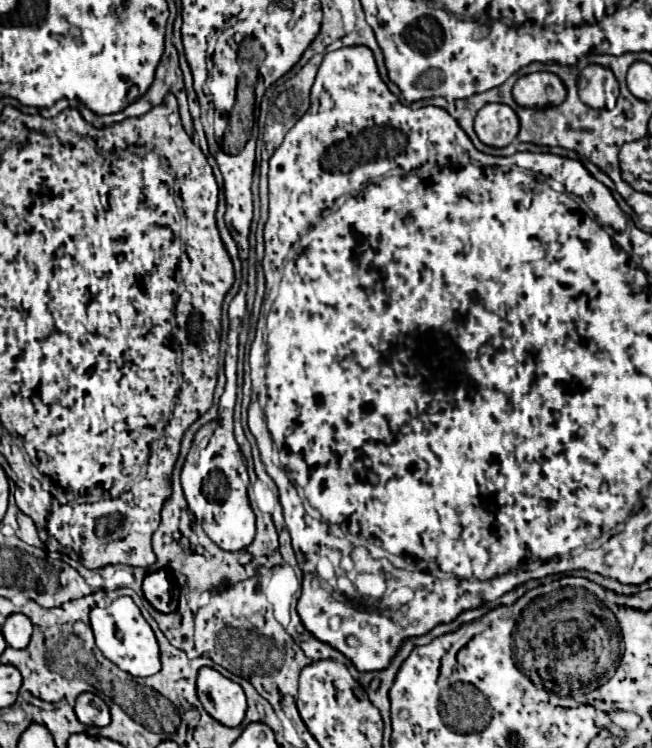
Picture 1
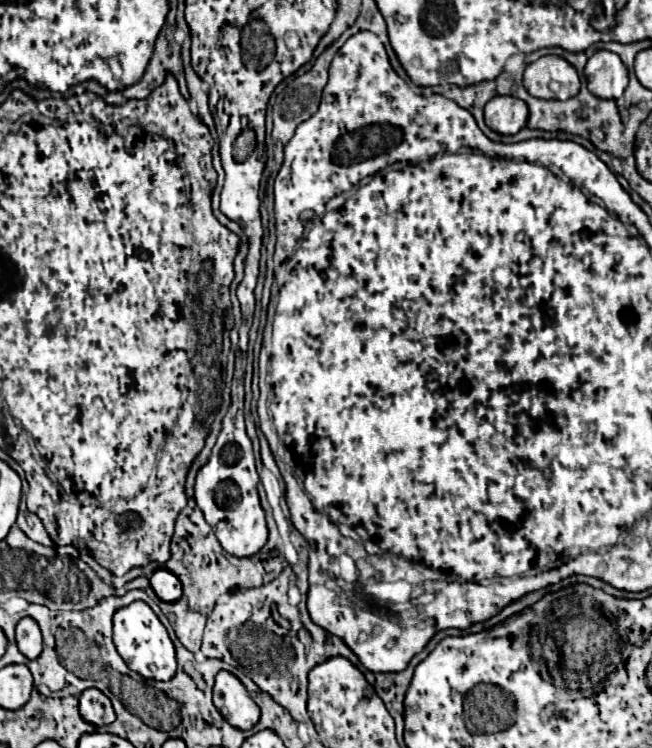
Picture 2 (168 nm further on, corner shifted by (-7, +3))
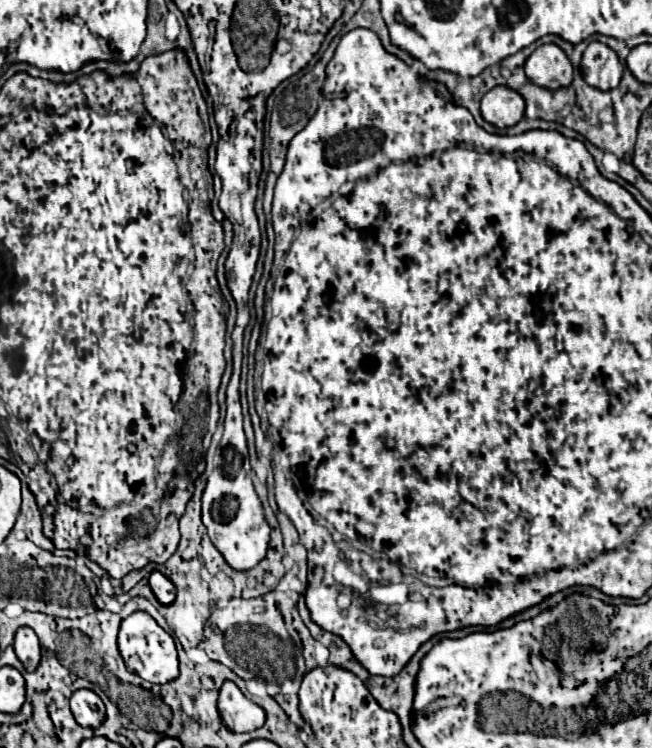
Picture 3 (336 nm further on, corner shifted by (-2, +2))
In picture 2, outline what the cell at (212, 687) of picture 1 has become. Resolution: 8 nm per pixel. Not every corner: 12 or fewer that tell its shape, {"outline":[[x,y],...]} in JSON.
{"outline":[[231,672],[217,674],[213,702],[239,730],[259,722],[259,706]]}

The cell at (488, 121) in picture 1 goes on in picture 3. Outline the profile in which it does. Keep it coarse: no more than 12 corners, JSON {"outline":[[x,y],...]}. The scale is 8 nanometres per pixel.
{"outline":[[508,87],[482,99],[482,117],[498,129],[524,117],[524,99]]}

